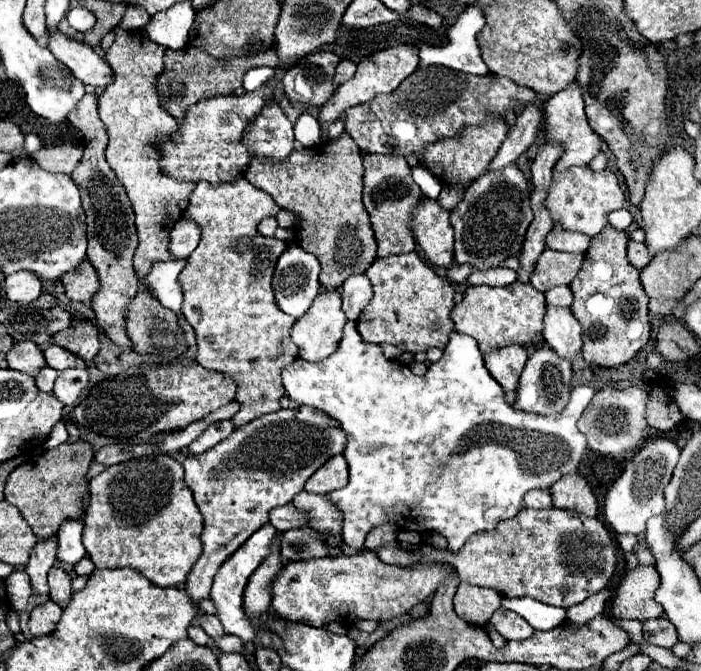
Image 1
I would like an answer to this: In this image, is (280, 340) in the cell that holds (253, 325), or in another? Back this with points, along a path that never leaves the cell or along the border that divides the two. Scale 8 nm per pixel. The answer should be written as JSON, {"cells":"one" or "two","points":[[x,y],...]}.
{"cells":"one","points":[[276,342]]}

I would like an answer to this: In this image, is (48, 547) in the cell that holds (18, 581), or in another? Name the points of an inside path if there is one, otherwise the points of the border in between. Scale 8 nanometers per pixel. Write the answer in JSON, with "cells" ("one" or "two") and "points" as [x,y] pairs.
{"cells":"two","points":[[25,570],[26,573],[28,573],[29,575],[31,586],[33,587],[34,593]]}

